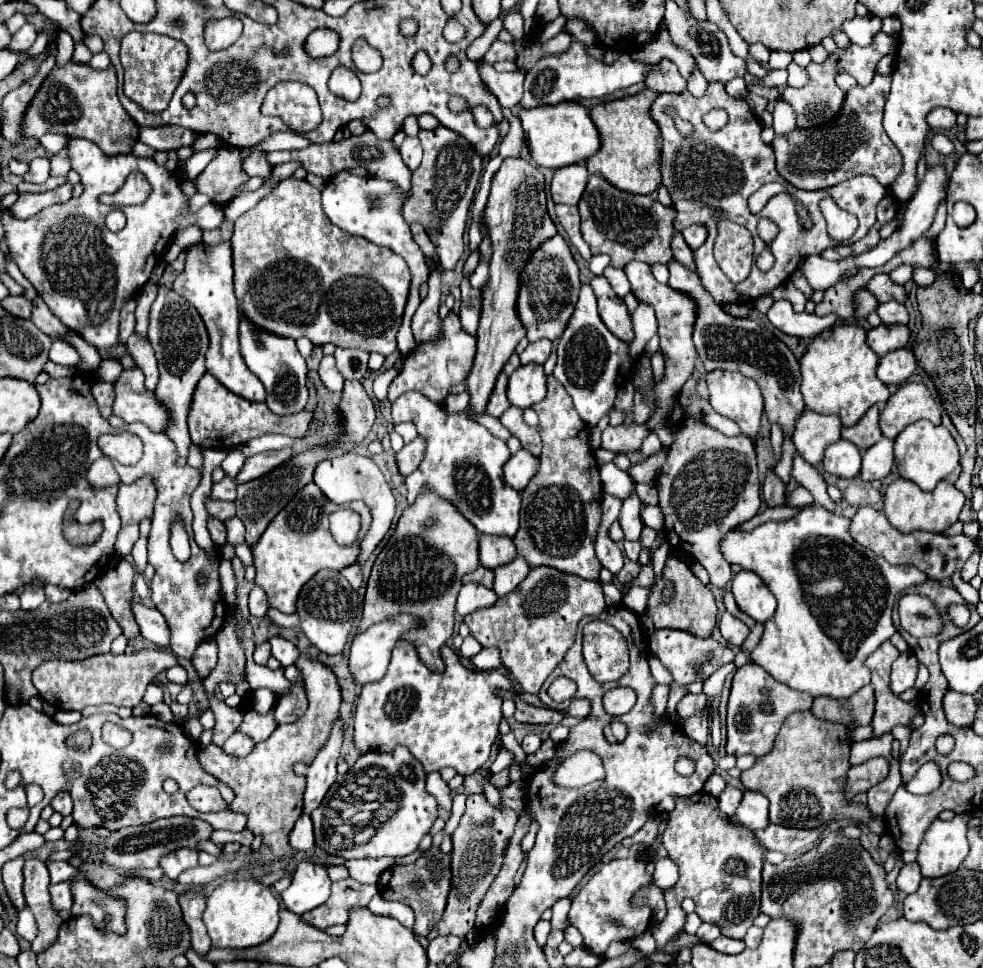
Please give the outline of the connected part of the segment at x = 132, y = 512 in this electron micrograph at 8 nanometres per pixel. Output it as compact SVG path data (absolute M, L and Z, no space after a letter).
M141 476L133 484L119 486L117 494L117 510L123 524L141 522L145 516L153 516L157 488L153 488L153 480L149 476Z

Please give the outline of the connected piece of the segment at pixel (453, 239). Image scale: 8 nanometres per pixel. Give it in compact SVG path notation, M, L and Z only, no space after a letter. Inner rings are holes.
M443 126L435 130L419 130L419 140L423 144L423 162L413 172L409 198L403 206L403 216L407 222L419 222L429 238L433 240L439 264L445 270L455 268L463 254L463 230L467 222L469 204L475 196L475 188L481 178L483 160L459 134Z

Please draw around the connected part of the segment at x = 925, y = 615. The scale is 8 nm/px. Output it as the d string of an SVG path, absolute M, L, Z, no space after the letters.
M905 594L899 600L899 622L915 638L939 636L943 632L943 620L935 604L921 594Z

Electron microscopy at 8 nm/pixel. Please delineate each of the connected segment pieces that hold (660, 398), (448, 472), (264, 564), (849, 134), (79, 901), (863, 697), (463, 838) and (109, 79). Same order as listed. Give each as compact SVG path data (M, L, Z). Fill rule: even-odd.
M629 262L623 270L625 270L625 274L631 282L631 292L637 296L639 302L649 304L649 306L655 308L655 316L657 316L657 322L659 322L661 352L665 356L665 376L663 376L661 382L657 382L657 408L653 408L651 418L645 424L647 428L655 430L655 426L659 422L663 422L671 414L671 410L677 406L679 390L695 370L697 350L693 348L693 324L697 320L697 302L689 294L677 292L668 284L657 282L651 274L651 268L643 262Z
M405 392L393 402L393 424L411 422L415 424L419 436L425 440L425 456L415 472L405 478L407 484L407 502L413 504L415 498L423 488L435 492L439 498L449 500L481 534L495 534L495 536L509 536L513 538L519 528L519 508L521 508L521 496L515 488L509 488L503 480L503 464L509 460L511 452L507 444L499 438L495 438L489 430L479 426L477 422L465 418L463 414L449 414L441 404L429 400L421 392Z
M313 482L307 484L307 488L301 490L301 494L293 496L293 500L273 518L273 524L269 524L261 540L251 548L257 570L255 584L265 590L271 608L277 608L283 614L293 614L297 594L309 578L313 578L323 568L341 570L349 564L355 564L359 554L359 544L369 530L372 516L369 516L369 508L363 502L354 501L351 507L363 518L359 538L351 546L339 546L331 536L327 516L339 506L329 502Z
M875 74L869 86L855 86L845 92L843 106L831 124L807 130L795 128L789 136L775 136L771 146L775 152L777 172L789 184L803 190L831 188L857 174L871 174L883 186L891 186L901 174L903 156L881 126L889 84L891 74Z
M79 870L71 878L71 892L73 892L73 908L71 916L91 916L93 924L101 932L113 932L113 934L125 934L125 902L121 898L109 896L105 890L99 890L93 886L83 872ZM107 896L107 900L105 900ZM105 916L111 916L111 920L105 924Z
M865 686L855 692L849 700L833 700L833 698L815 698L811 712L821 716L821 720L837 720L845 726L869 726L873 718L873 688Z
M483 792L467 796L465 812L461 816L457 830L453 832L453 866L451 866L453 888L447 900L447 906L461 906L461 910L447 908L445 916L427 934L427 940L433 940L437 936L449 936L449 934L459 934L459 938L465 938L469 932L475 930L475 910L501 868L501 858L513 834L515 822L517 822L517 814L511 808L503 804L499 806L489 804ZM453 896L459 896L459 898L453 898Z
M69 60L49 72L37 96L29 102L25 116L21 120L21 132L25 138L41 140L49 132L65 134L69 138L87 138L93 140L105 154L127 154L139 138L139 128L133 124L131 116L125 112L117 98L117 76L115 68L95 70L89 64L77 64Z

